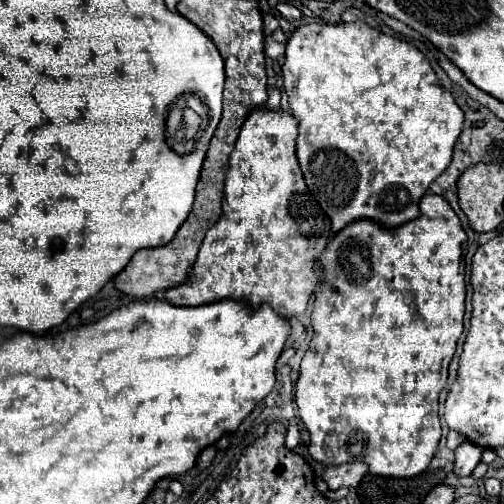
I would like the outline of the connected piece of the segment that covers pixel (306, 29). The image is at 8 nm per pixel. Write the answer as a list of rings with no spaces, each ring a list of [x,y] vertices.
[[[363,21],[355,23],[341,23],[341,25],[321,25],[321,23],[311,23],[303,25],[293,31],[293,35],[287,41],[287,51],[285,51],[285,65],[283,65],[283,81],[285,81],[285,93],[289,95],[289,107],[293,111],[293,117],[299,121],[299,137],[297,137],[297,159],[301,163],[301,171],[305,175],[307,187],[321,205],[321,209],[329,215],[331,219],[331,231],[337,233],[341,227],[349,225],[353,219],[375,219],[383,223],[385,227],[397,227],[405,221],[417,219],[419,215],[419,201],[421,197],[429,191],[431,183],[451,165],[453,161],[453,149],[457,143],[457,137],[463,131],[463,111],[455,103],[453,95],[441,87],[429,59],[411,43],[395,39],[391,35],[379,33],[371,29]]]

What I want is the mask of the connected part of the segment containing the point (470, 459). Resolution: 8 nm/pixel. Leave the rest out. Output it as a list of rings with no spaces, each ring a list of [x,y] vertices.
[[[463,443],[461,447],[457,447],[455,449],[455,469],[453,469],[453,473],[459,475],[459,477],[471,475],[471,471],[481,461],[481,451],[483,449],[473,445],[473,443]]]

